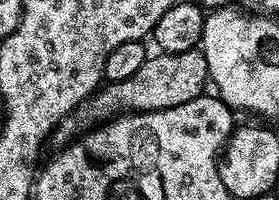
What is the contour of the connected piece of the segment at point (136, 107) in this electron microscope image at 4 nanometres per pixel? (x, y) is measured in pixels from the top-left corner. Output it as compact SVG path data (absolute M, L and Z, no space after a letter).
M195 48L193 50L189 50L188 52L176 52L175 54L164 54L161 52L155 53L154 55L147 57L146 62L144 64L140 64L140 68L133 76L128 76L128 80L120 80L119 82L106 82L101 88L94 91L90 97L85 98L81 104L72 111L70 114L66 114L62 120L60 120L60 124L55 128L54 133L52 135L52 142L55 142L55 147L61 148L71 142L74 141L75 138L79 137L83 132L87 130L94 129L95 126L101 126L102 123L110 121L111 118L116 118L120 114L139 114L140 112L144 112L145 110L167 110L168 108L176 108L180 104L188 104L188 100L196 100L197 98L203 97L204 91L202 90L205 86L208 86L210 82L210 73L208 72L208 60L204 60L204 56L202 55L201 49Z

